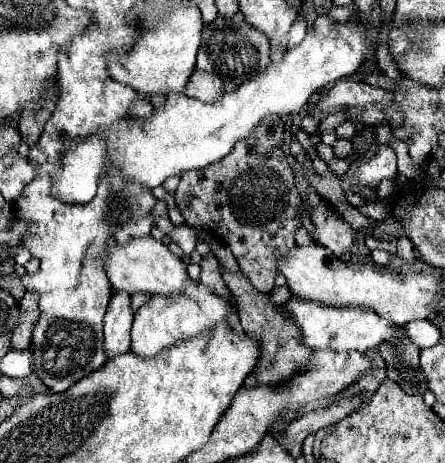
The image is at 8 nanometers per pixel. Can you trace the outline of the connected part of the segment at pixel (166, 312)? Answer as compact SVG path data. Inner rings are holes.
M191 279L185 281L185 289L175 297L151 295L149 301L143 303L135 313L135 321L131 329L131 351L137 353L139 357L151 357L161 349L173 345L175 341L189 339L189 319L197 319L197 305L203 305L203 303L221 305L225 303L225 299L215 295L207 285ZM187 287L191 287L191 291L187 291Z

